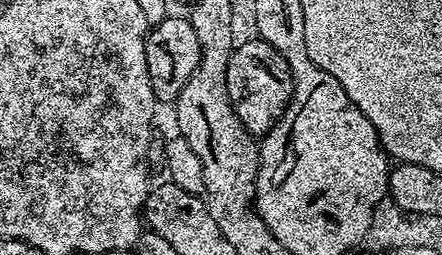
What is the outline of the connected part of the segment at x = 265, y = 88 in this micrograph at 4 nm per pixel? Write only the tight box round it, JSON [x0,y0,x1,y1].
[226,39,294,139]

